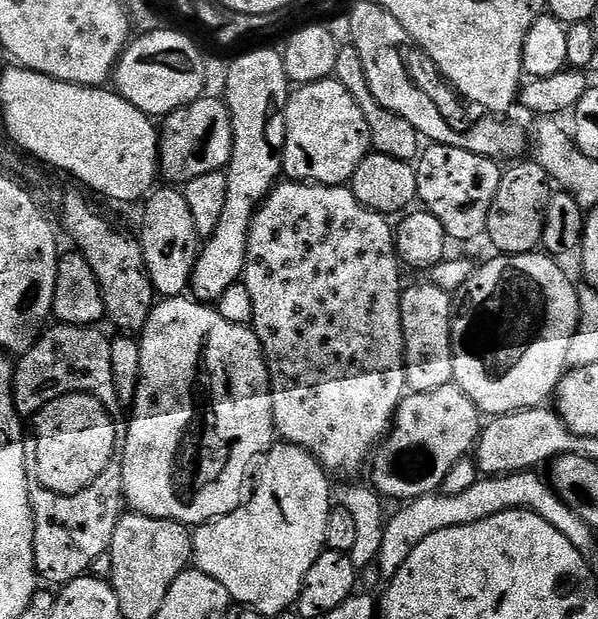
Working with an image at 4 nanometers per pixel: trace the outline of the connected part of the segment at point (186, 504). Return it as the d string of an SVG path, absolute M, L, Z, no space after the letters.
M188 295L171 296L156 301L139 333L141 345L141 373L139 374L139 390L135 394L131 411L133 417L129 420L129 429L124 429L123 447L119 452L123 490L126 505L132 511L142 512L145 516L160 520L174 520L186 526L200 526L217 520L220 516L231 514L243 503L241 491L245 488L245 475L253 464L253 459L264 457L275 443L275 429L273 426L273 391L269 389L269 365L265 358L265 351L257 333L252 327L244 324L232 324L219 314L216 307L202 302Z

